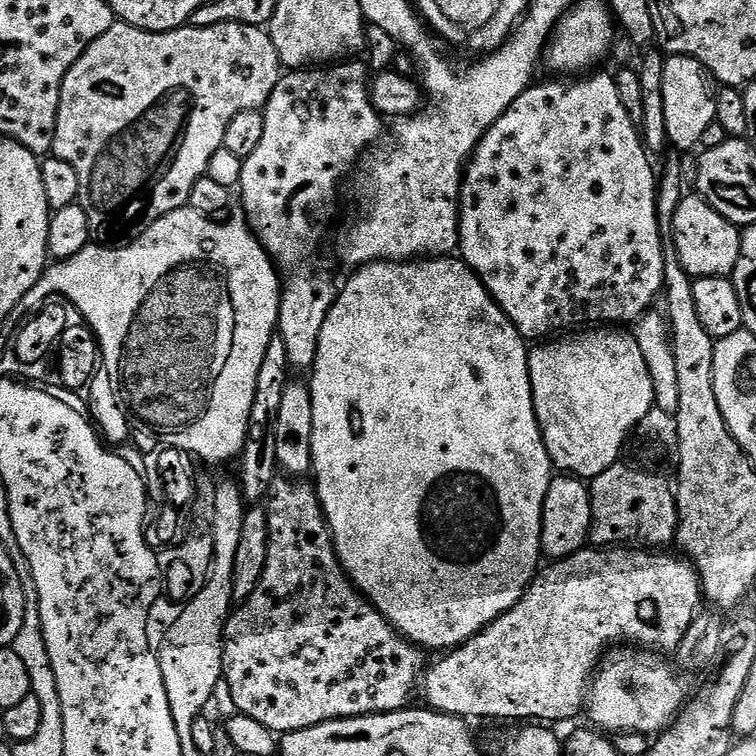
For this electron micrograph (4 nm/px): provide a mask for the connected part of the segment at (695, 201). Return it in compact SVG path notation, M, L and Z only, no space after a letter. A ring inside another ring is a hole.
M699 194L685 195L672 219L670 243L676 247L678 258L688 275L731 277L740 253L741 229L722 218L714 206L704 201Z

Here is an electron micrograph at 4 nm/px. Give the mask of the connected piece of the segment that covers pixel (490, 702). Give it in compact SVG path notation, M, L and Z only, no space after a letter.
M617 546L615 548L585 547L583 552L575 552L574 555L564 560L551 561L547 566L541 567L534 579L528 583L527 590L513 608L506 610L494 622L460 647L451 649L436 665L429 667L422 676L422 692L424 688L423 703L433 712L445 712L447 716L462 716L473 718L481 716L484 720L516 720L512 722L552 722L548 720L572 720L580 707L585 707L586 693L590 688L590 681L597 671L598 665L605 659L610 646L620 646L627 642L632 646L643 646L653 654L672 654L679 648L686 630L690 630L690 622L694 622L697 612L702 608L702 589L700 581L694 571L693 565L683 555L667 556L664 550L656 550L651 556L643 552L640 546Z

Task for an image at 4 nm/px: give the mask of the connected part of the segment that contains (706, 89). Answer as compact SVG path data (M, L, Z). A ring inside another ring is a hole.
M668 56L664 62L664 73L662 74L662 103L666 109L666 134L669 145L673 149L681 148L688 152L700 148L702 134L706 134L706 126L716 123L716 94L718 85L712 79L712 71L702 62L698 62L689 56Z

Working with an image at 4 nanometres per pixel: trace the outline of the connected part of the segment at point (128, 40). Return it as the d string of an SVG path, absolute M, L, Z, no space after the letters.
M113 22L110 30L106 30L106 34L95 40L82 54L82 58L74 62L74 66L62 82L58 122L51 150L55 159L74 166L74 174L78 174L80 200L88 215L91 239L101 246L130 244L147 228L154 226L158 218L185 207L192 199L194 182L208 175L210 158L214 158L217 150L224 147L226 126L230 126L230 118L234 118L234 114L242 114L242 110L263 109L274 86L278 86L281 75L282 65L278 58L278 50L274 50L274 42L264 28L255 28L249 24L215 24L205 28L185 26L176 28L173 32L148 32L144 28L136 28L133 24Z

